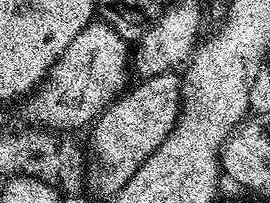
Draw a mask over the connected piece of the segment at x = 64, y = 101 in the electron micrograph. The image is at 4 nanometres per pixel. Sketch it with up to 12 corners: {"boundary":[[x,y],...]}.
{"boundary":[[105,21],[25,101],[35,125],[89,125],[125,91],[130,46]]}

